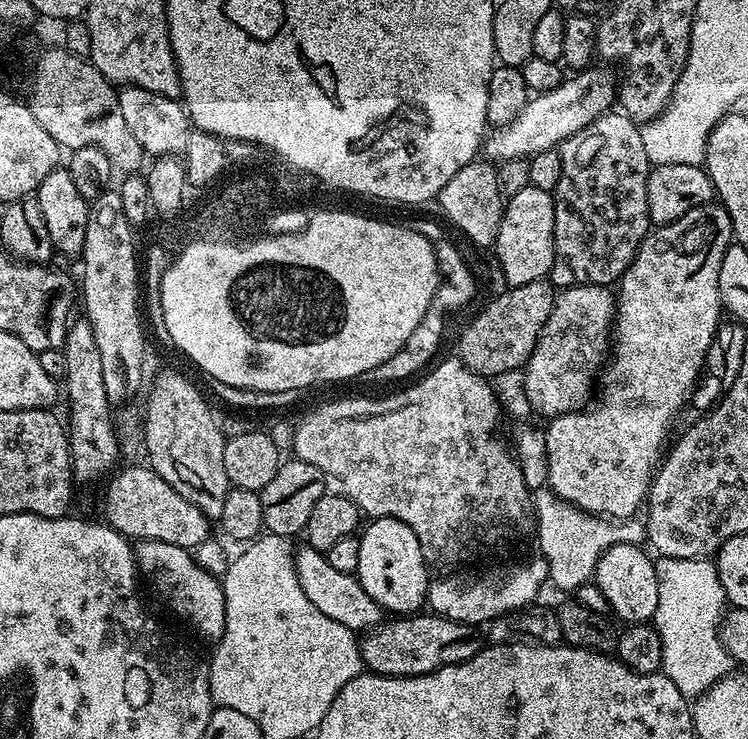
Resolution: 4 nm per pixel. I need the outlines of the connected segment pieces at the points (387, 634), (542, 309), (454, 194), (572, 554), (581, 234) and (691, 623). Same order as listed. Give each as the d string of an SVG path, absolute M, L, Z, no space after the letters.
M424 615L392 618L363 633L360 653L365 669L377 676L421 676L442 666L466 662L480 652L482 641L473 625L452 620L449 616Z
M547 279L526 282L522 286L509 287L504 291L508 292L494 297L465 326L464 333L460 336L460 363L485 378L523 369L523 364L528 359L533 359L540 331L552 309L554 288Z
M477 158L472 163L462 166L442 186L438 197L438 205L444 211L444 216L469 240L480 248L491 249L498 238L498 226L504 217L506 197L500 193L498 174L491 163Z
M546 486L535 489L532 496L534 532L538 538L539 555L547 562L549 583L560 590L574 592L582 585L589 583L596 573L598 560L616 544L640 544L647 537L647 523L638 516L627 518L609 518L600 514L583 512L570 503L566 503L560 496L553 494Z
M609 110L558 145L562 176L558 178L554 193L554 262L550 273L551 283L557 289L573 288L579 284L615 285L648 235L650 165L640 130L641 125L623 111Z
M659 557L655 561L658 580L658 605L652 625L662 642L661 671L689 700L729 675L732 659L720 640L720 625L727 596L715 563L708 558L687 562Z

